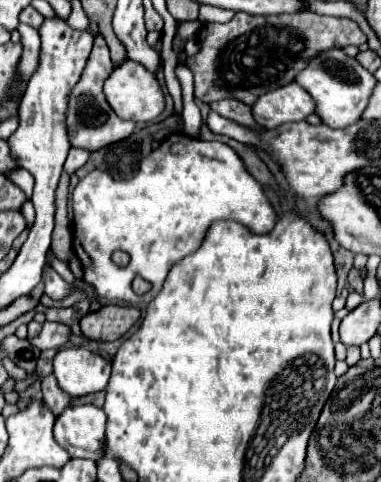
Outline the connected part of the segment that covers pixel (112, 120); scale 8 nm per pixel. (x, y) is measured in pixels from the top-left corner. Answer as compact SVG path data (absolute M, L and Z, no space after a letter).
M102 34L94 36L94 48L92 54L82 70L82 76L78 80L78 84L70 90L68 94L68 108L66 108L66 128L68 128L68 138L70 144L74 148L82 148L82 150L100 150L112 142L124 140L134 132L134 122L126 122L122 118L116 116L116 112L110 108L106 96L104 96L104 82L106 78L114 72L114 64L110 58L110 50L108 44L104 40Z

